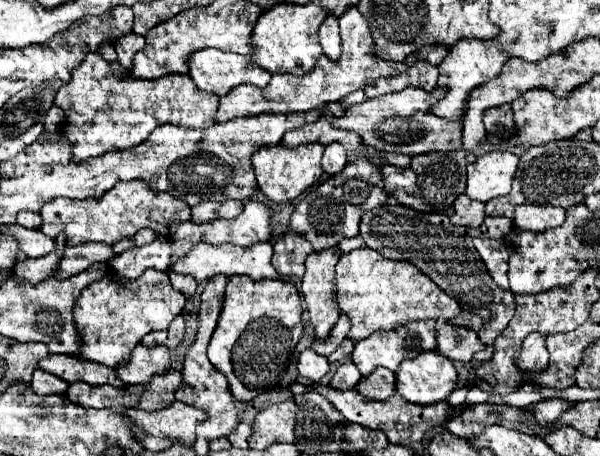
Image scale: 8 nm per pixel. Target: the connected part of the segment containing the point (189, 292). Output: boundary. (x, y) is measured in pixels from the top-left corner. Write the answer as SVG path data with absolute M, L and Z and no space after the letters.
M168 266L168 278L170 278L170 284L174 290L182 292L186 298L194 296L196 288L198 288L198 282L192 280L192 276L182 276L182 274L172 274L170 272L170 266Z

